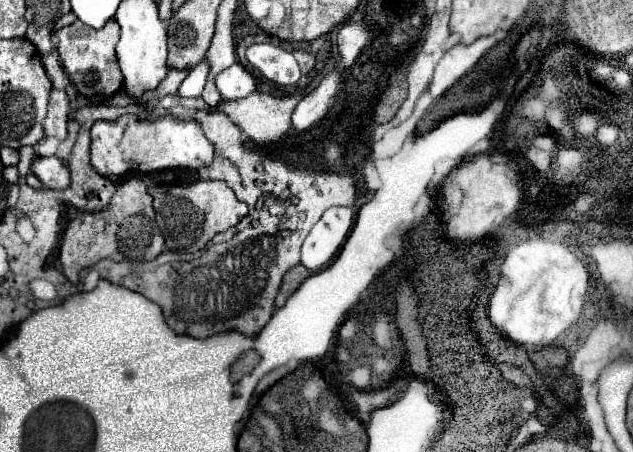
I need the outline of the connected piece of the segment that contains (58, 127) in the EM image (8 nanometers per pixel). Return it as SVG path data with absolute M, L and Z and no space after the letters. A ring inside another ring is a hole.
M51 91L49 111L43 121L45 137L65 139L67 137L67 121L69 121L69 97L65 95L65 91Z

